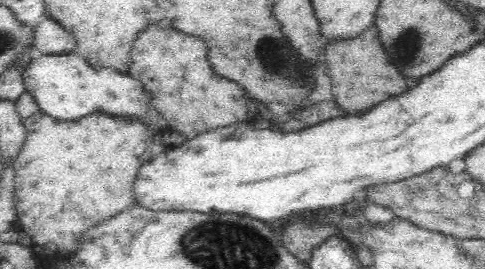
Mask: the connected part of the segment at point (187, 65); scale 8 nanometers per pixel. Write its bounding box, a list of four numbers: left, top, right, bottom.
[127,19,247,139]

